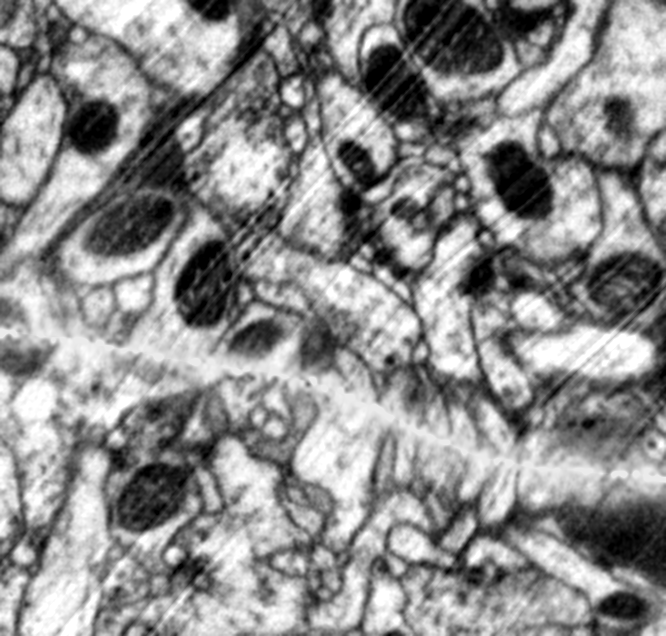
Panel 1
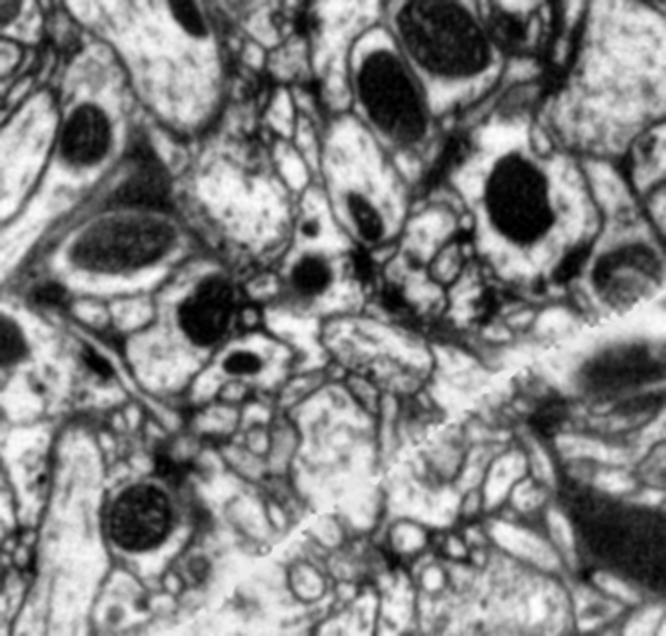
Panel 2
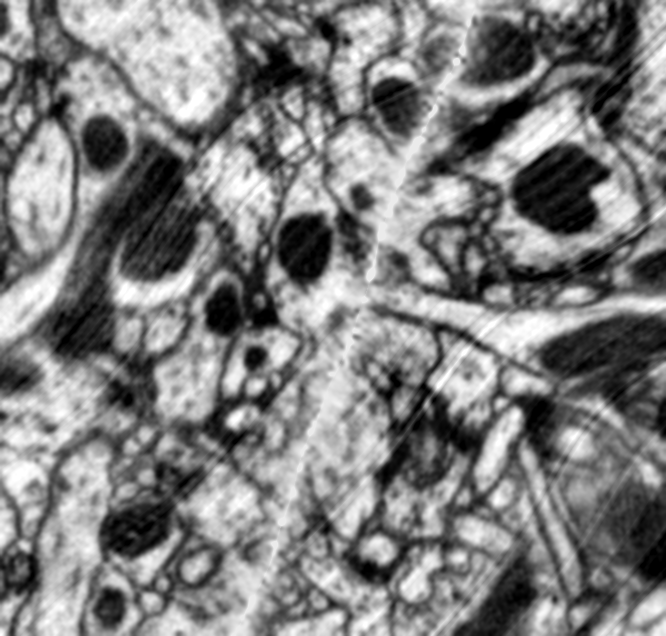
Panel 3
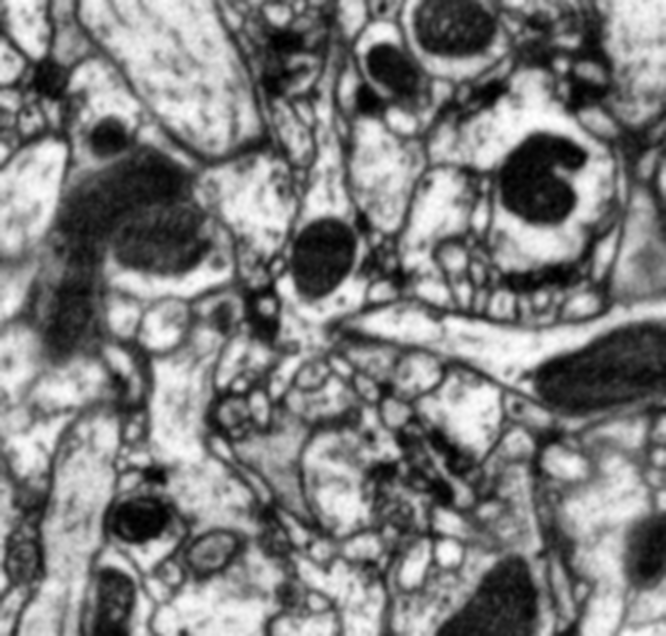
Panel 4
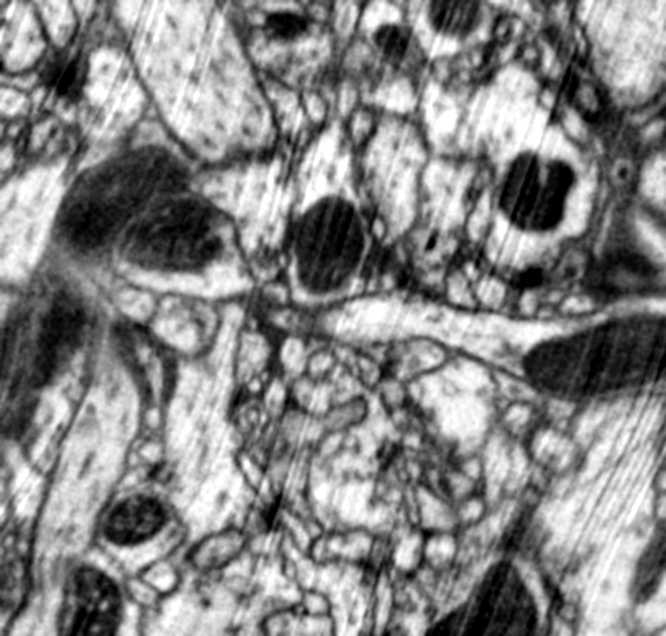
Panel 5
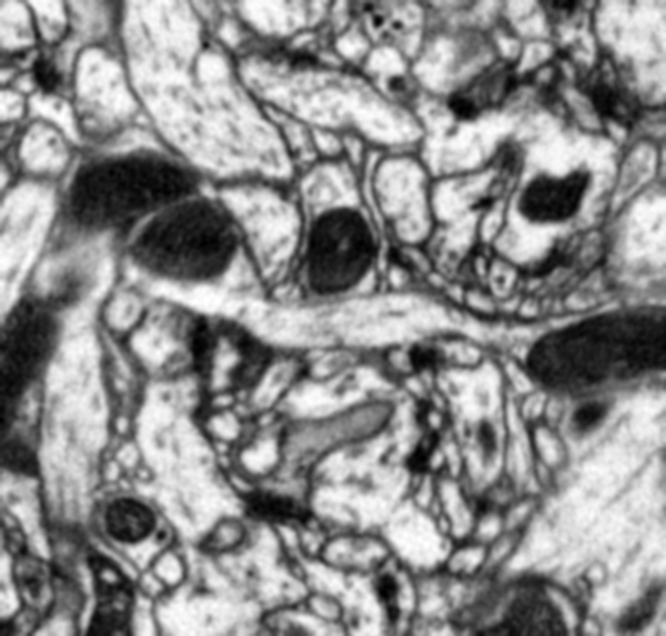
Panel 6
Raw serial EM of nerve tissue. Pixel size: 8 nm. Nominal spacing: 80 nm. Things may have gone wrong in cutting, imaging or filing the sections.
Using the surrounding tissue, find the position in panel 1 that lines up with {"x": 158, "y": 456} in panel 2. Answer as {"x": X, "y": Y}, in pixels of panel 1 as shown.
{"x": 167, "y": 443}

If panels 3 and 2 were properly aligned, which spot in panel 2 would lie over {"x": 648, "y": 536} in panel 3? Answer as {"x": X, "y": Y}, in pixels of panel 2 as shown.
{"x": 652, "y": 547}

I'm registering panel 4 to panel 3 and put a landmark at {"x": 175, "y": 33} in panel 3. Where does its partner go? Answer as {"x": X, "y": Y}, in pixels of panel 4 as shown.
{"x": 184, "y": 42}

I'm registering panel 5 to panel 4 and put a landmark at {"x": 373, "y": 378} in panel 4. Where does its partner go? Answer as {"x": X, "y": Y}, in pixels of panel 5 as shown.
{"x": 375, "y": 365}

